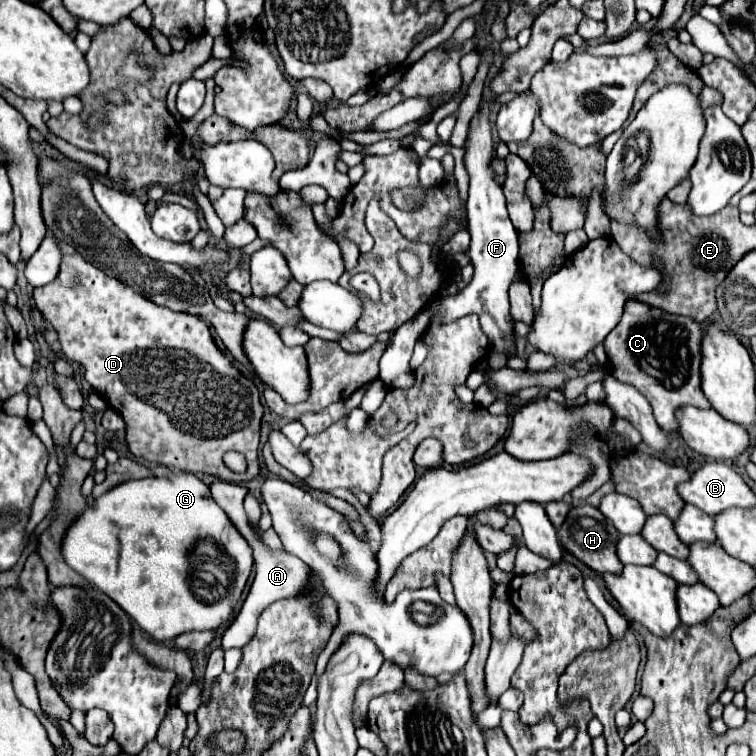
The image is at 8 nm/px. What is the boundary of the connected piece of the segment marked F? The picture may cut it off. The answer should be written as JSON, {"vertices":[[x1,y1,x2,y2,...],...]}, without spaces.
{"vertices":[[484,93,484,99,470,119,464,167,470,177,468,189,468,233,472,237,468,257,474,265,474,277,458,295,440,297,438,307,430,317,430,325,440,319,440,325,448,325,468,313,480,315,480,323,484,333,490,339,494,351,508,355,508,339,510,339,510,303,508,303,508,287,518,269,518,231,514,229,508,211,506,199,502,193,502,185,496,181,496,171,492,167,494,161,494,141,492,141,492,125,490,125,492,99]]}

